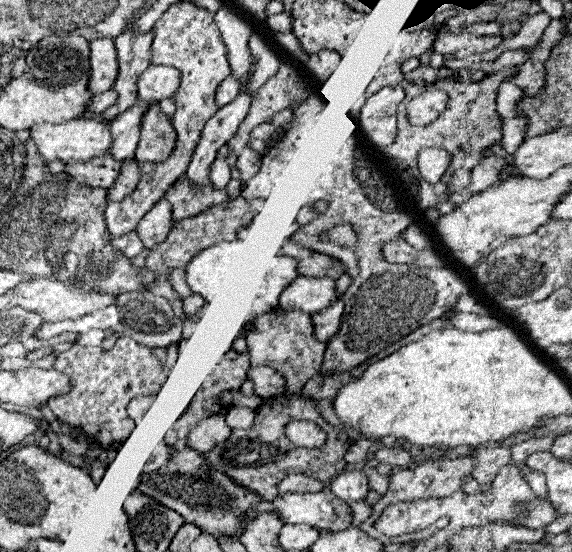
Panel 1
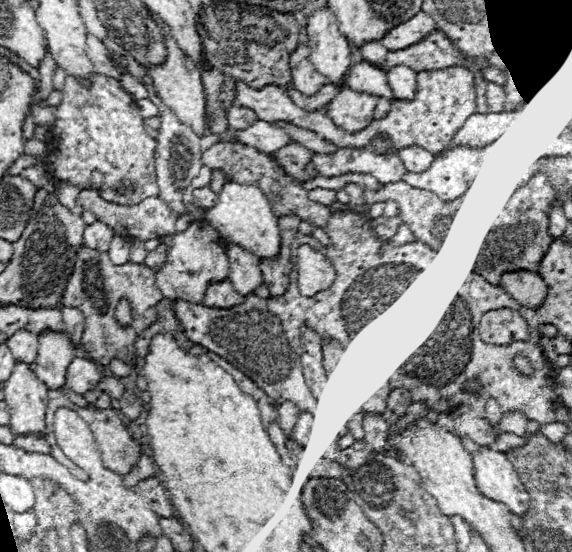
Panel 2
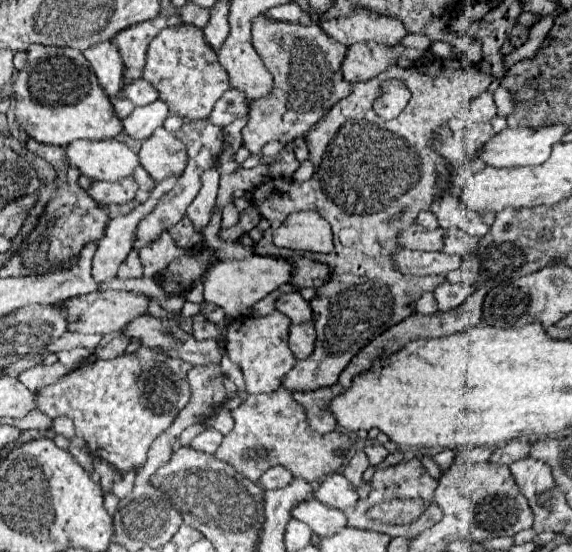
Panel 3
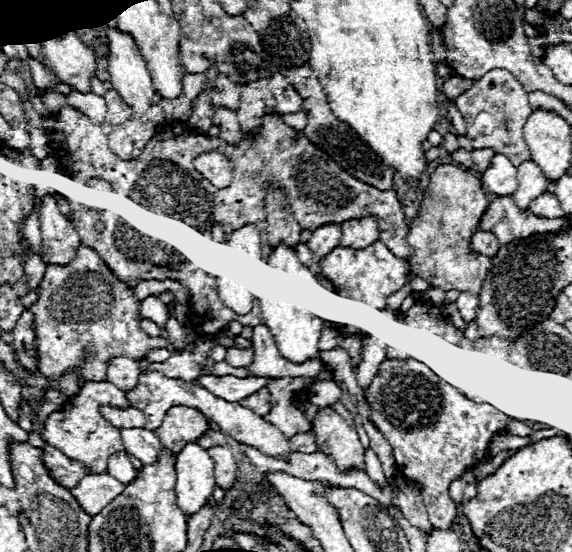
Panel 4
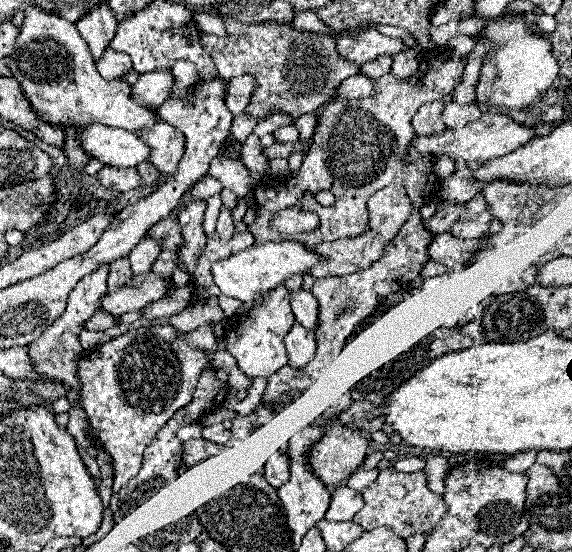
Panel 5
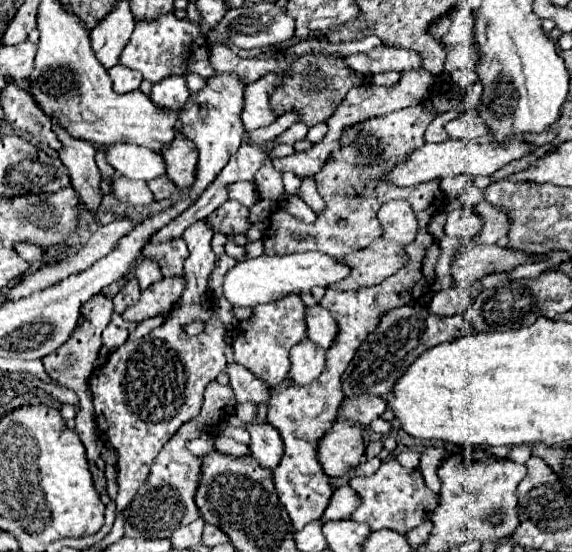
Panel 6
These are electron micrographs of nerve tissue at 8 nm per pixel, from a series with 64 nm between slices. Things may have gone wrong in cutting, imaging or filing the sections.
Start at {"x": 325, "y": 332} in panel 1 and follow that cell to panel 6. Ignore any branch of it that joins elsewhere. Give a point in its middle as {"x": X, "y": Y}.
{"x": 308, "y": 363}

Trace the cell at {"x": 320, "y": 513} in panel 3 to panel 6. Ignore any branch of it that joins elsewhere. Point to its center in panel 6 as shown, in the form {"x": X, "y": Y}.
{"x": 345, "y": 539}

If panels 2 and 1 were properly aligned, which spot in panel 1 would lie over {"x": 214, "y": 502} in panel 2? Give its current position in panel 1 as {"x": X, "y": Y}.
{"x": 514, "y": 405}

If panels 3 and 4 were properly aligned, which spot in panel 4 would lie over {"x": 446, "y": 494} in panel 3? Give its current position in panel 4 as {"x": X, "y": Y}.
{"x": 482, "y": 70}

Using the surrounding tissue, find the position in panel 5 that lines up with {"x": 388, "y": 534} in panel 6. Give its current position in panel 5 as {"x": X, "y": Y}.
{"x": 390, "y": 536}

